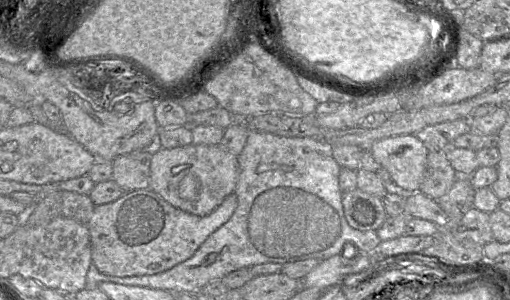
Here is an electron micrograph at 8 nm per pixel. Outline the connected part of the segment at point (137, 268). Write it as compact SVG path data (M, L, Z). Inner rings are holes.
M151 189L125 192L125 195L114 202L95 205L87 223L93 264L101 273L117 277L154 275L189 259L214 231L231 218L238 205L237 195L233 192L213 212L198 216L171 205Z

